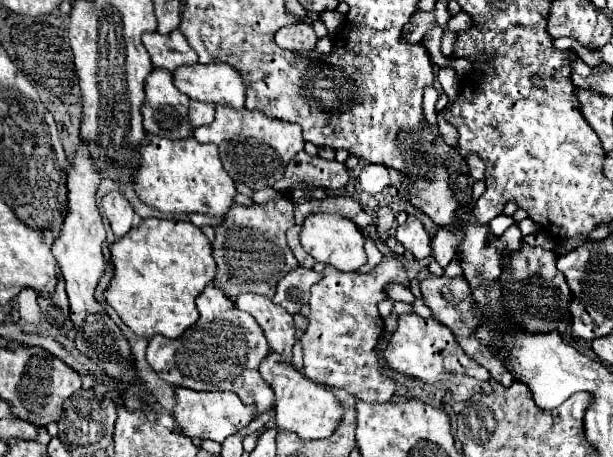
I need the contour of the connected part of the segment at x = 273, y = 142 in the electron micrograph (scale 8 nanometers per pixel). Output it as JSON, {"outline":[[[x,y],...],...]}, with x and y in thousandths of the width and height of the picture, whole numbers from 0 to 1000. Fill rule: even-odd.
{"outline":[[[370,232],[351,236],[351,267],[341,276],[328,276],[315,284],[315,302],[321,311],[344,311],[357,324],[357,341],[364,368],[383,398],[406,407],[409,416],[426,416],[445,407],[455,389],[462,389],[465,363],[471,350],[494,328],[494,302],[488,271],[439,263],[423,241],[380,241]]]}

